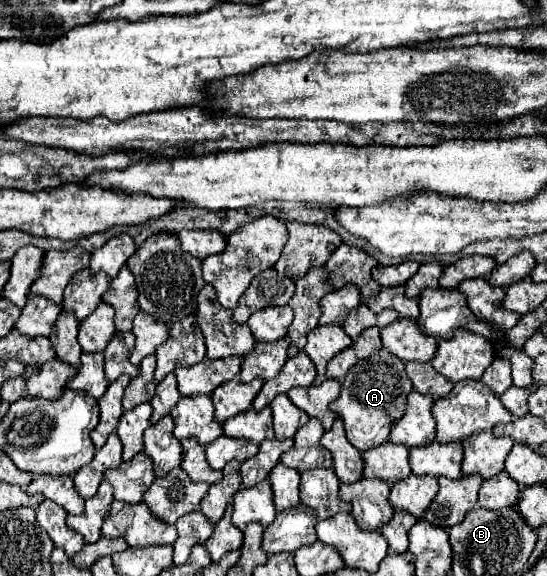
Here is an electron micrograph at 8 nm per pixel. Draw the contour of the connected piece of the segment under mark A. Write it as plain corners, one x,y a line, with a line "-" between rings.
379,348
369,358
359,360
347,372
347,376
341,384
341,394
331,404
331,408
335,414
339,414
343,418
347,440
357,450
365,452
387,440
393,424
399,422
405,412
407,394
411,390
413,390
413,384
405,374
405,364
397,356

